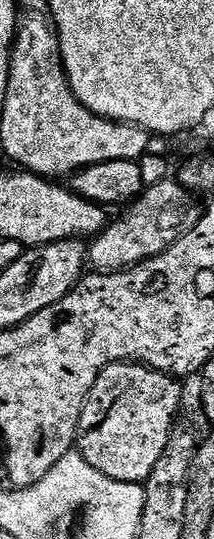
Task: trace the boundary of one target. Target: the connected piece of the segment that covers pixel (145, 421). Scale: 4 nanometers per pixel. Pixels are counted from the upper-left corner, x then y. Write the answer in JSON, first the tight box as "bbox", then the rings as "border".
{"bbox":[77,362,182,483],"border":[[[117,362],[104,368],[92,384],[80,416],[77,453],[112,480],[145,483],[176,429],[174,417],[182,406],[182,386],[179,379],[136,362]]]}

